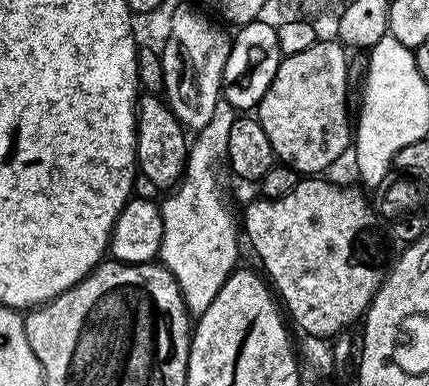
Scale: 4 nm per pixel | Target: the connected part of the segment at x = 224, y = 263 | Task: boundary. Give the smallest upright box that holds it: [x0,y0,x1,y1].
[160,97,240,318]

